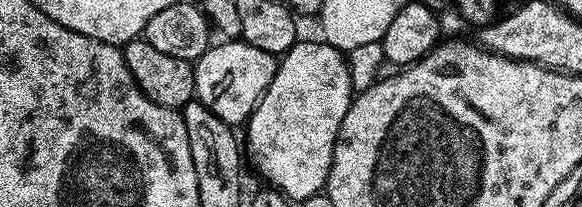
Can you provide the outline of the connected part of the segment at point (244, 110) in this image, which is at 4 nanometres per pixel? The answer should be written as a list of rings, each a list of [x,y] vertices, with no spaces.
[[[243,41],[213,42],[204,56],[195,60],[196,93],[195,98],[210,113],[214,113],[229,125],[247,124],[258,101],[266,93],[270,81],[274,81],[277,56]]]

